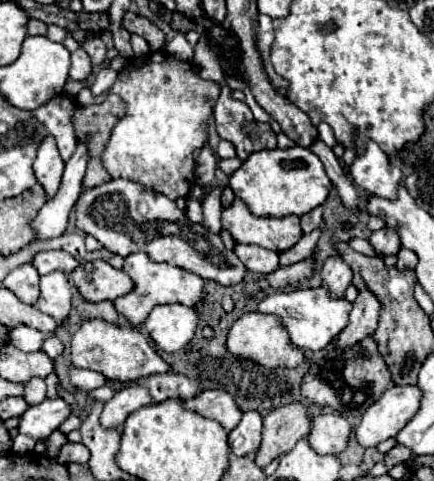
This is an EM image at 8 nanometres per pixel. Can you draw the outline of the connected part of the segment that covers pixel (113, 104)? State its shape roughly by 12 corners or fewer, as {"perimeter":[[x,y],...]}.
{"perimeter":[[109,93],[101,105],[75,107],[73,129],[87,143],[87,189],[111,177],[101,153],[125,103]]}

